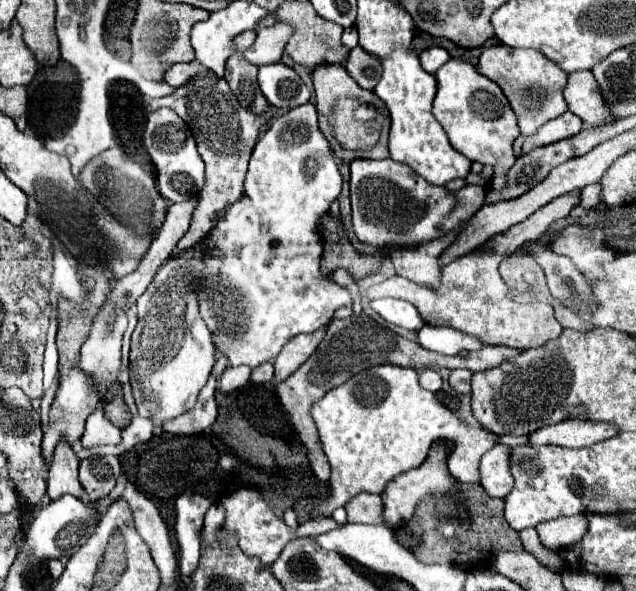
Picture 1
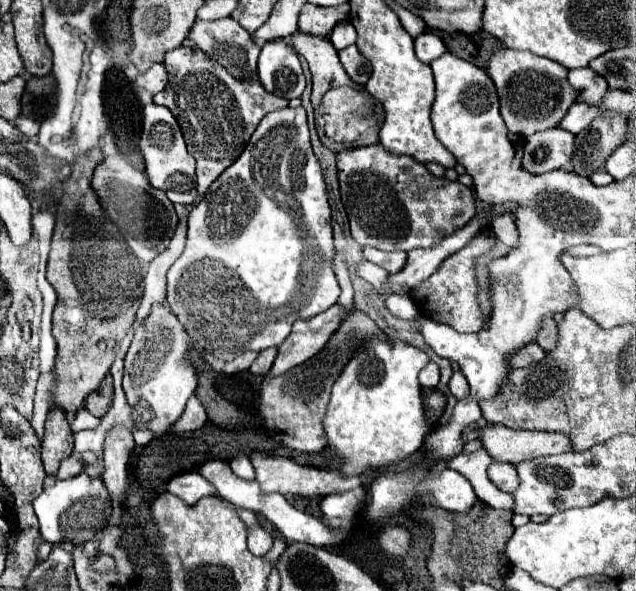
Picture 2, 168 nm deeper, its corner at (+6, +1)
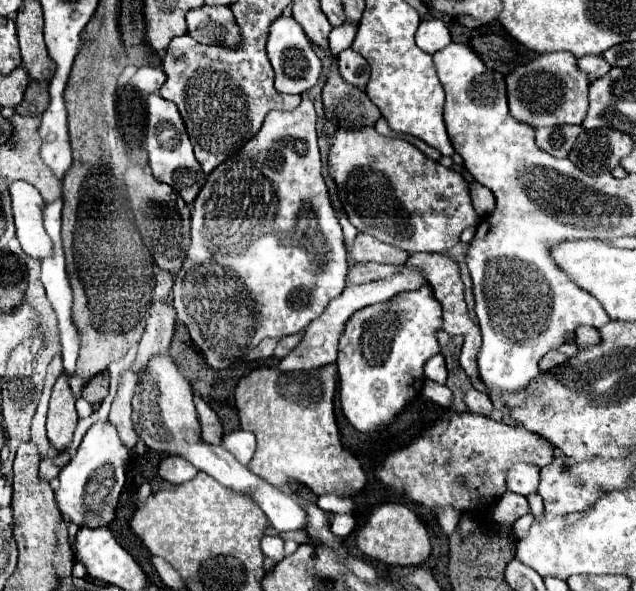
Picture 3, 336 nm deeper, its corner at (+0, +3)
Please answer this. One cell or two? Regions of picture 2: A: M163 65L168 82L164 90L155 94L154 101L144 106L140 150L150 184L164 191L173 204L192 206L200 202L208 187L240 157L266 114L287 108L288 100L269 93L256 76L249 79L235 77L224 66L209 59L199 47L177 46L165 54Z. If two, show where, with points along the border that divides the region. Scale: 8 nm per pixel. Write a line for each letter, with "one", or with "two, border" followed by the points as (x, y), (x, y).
A: two, border (153, 102), (169, 110), (180, 128), (187, 151), (194, 159), (197, 193), (195, 202)

